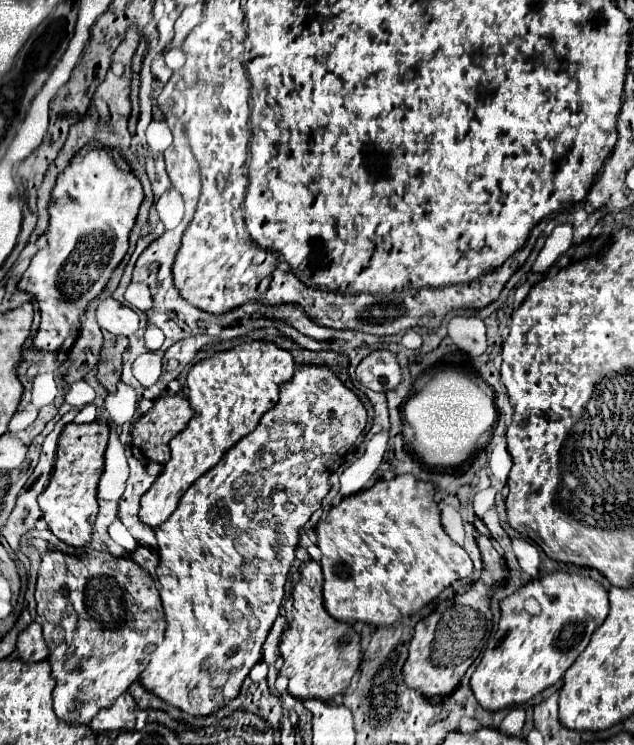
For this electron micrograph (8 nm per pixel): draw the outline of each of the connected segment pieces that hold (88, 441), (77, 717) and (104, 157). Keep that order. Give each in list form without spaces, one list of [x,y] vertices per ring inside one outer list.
[[[106,422],[66,424],[56,448],[56,464],[48,488],[38,496],[42,518],[52,534],[68,546],[84,546],[92,538],[98,514],[98,482],[104,472],[104,452],[108,446],[110,426]]]
[[[48,550],[42,556],[42,564],[36,580],[36,612],[42,618],[46,646],[50,648],[50,666],[56,680],[52,692],[54,712],[72,726],[90,724],[100,708],[110,706],[120,694],[124,694],[134,680],[144,672],[150,662],[150,654],[164,638],[164,612],[158,598],[158,588],[146,570],[134,560],[112,556],[106,552],[86,552],[82,556]]]
[[[84,148],[74,162],[58,176],[52,190],[48,246],[32,258],[32,274],[24,274],[18,290],[30,292],[40,310],[38,338],[32,346],[38,352],[60,352],[72,336],[86,306],[104,290],[112,270],[128,250],[128,234],[142,204],[140,180],[118,152],[108,148]]]

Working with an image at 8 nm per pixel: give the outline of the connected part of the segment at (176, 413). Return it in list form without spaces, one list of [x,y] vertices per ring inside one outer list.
[[[162,396],[154,400],[154,408],[144,414],[132,430],[132,444],[144,452],[146,458],[166,464],[170,458],[168,442],[186,428],[194,410],[182,396]]]

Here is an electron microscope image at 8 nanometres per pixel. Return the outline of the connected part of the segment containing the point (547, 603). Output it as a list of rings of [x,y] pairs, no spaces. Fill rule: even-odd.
[[[556,570],[530,580],[500,602],[496,646],[484,652],[482,662],[470,678],[476,700],[486,710],[502,710],[512,704],[528,702],[538,692],[556,684],[568,666],[584,652],[592,632],[602,626],[606,616],[608,592],[590,576]],[[530,596],[542,606],[538,616],[530,616],[524,610],[524,600]]]

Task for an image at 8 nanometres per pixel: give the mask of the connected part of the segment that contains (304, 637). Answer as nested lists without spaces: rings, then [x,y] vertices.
[[[310,560],[306,564],[302,564],[300,582],[292,590],[292,608],[294,608],[292,610],[292,624],[284,632],[284,638],[282,638],[282,644],[280,644],[280,656],[284,660],[284,666],[282,666],[280,674],[284,674],[290,680],[288,692],[294,698],[300,698],[300,700],[316,698],[316,700],[322,700],[322,702],[332,700],[336,694],[346,694],[352,678],[360,672],[360,664],[362,664],[360,634],[350,624],[340,622],[326,612],[324,600],[322,600],[322,570],[320,570],[318,562]]]

